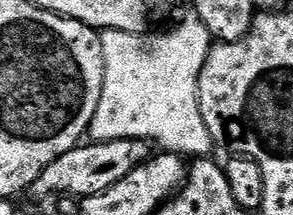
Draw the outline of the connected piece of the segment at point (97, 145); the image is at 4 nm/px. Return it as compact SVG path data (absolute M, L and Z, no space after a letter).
M145 140L87 142L61 154L57 162L49 162L49 166L45 166L43 173L32 182L29 192L35 196L55 195L55 198L82 198L101 194L109 190L109 186L117 186L121 178L129 178L129 174L150 160L152 155L152 145Z

